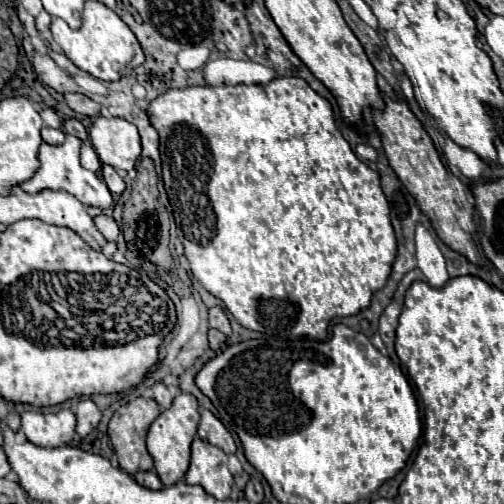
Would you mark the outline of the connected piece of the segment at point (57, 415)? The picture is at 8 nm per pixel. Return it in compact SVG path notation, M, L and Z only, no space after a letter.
M72 410L58 412L32 412L22 414L22 432L26 438L44 448L66 446L76 434L76 416Z

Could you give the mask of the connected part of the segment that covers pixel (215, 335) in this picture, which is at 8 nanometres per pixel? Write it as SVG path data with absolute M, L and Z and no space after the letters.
M208 330L208 342L214 352L220 352L220 348L226 344L226 336L218 330Z

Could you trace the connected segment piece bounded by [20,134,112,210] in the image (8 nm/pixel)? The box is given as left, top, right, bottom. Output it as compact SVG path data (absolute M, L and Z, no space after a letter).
M70 134L66 136L66 142L60 144L60 146L50 146L50 144L44 142L40 146L40 168L36 170L36 174L30 180L20 184L20 188L28 194L36 194L44 188L66 190L72 196L76 196L84 206L96 206L100 210L110 208L112 206L110 190L108 190L108 186L104 184L102 178L98 178L94 172L80 166L80 148L82 148L82 142L76 136L70 136Z

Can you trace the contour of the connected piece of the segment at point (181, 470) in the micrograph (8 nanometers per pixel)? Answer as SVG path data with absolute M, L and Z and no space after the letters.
M180 392L174 398L174 404L168 410L162 410L160 416L152 422L152 426L148 430L148 452L154 460L156 474L160 476L164 486L172 486L184 478L188 464L190 464L190 444L196 436L198 422L200 422L198 400L196 400L196 396L192 396L188 392Z

